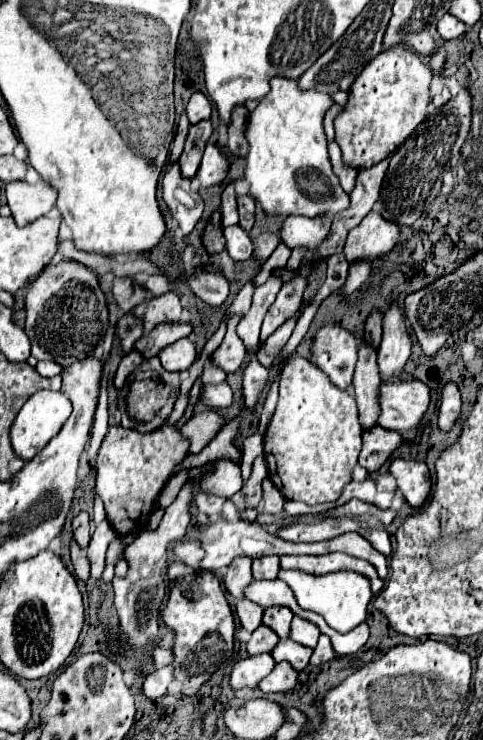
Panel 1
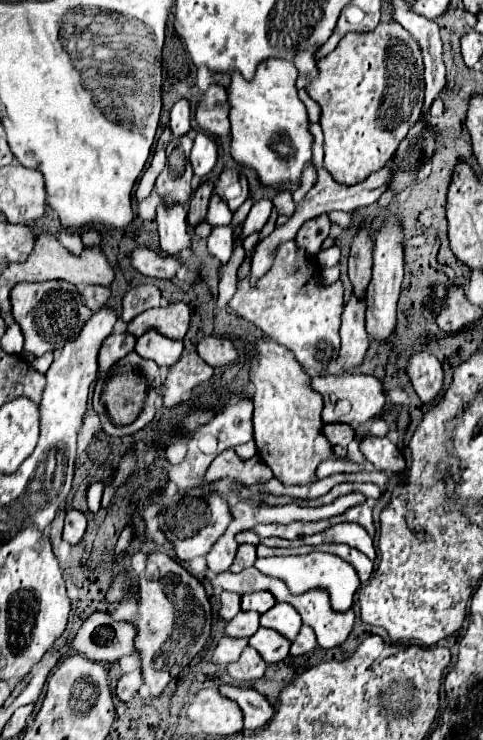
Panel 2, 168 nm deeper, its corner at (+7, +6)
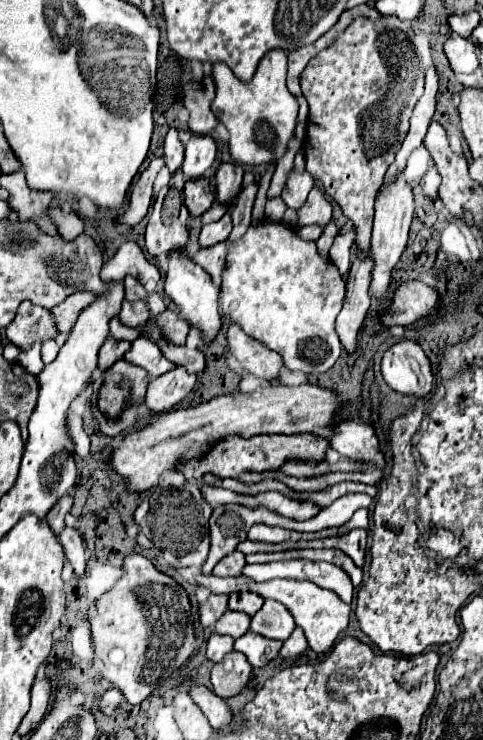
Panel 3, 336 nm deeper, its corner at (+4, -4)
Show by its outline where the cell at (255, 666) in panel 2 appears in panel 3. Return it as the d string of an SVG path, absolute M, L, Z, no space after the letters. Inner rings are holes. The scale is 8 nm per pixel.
M230 651L222 663L214 663L210 671L210 683L218 697L238 695L250 681L250 663L238 651Z

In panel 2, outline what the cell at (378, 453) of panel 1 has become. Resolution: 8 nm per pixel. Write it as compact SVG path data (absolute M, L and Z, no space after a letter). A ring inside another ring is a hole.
M329 423L329 425L323 427L323 433L333 443L335 457L345 457L347 455L347 445L355 439L355 429L347 423Z

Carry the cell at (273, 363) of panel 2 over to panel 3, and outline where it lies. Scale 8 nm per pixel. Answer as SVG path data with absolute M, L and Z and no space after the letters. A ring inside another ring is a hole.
M232 321L228 325L228 349L238 359L246 373L252 373L260 379L274 381L284 367L282 359L274 351L266 351L266 347L252 337L248 337L242 329L238 329Z

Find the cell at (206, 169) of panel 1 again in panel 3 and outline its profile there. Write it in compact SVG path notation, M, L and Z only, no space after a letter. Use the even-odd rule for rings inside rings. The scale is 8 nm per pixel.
M192 135L184 147L186 147L186 157L182 165L184 177L186 179L202 177L216 159L216 141L212 139L212 135Z

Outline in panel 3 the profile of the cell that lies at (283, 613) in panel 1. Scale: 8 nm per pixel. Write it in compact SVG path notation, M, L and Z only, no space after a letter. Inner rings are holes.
M246 591L246 593L230 593L228 603L230 603L232 611L242 611L246 615L254 615L262 607L264 599Z

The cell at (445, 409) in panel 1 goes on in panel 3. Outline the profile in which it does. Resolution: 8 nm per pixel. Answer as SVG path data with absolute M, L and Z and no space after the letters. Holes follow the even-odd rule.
M400 341L382 355L382 377L398 393L426 397L434 387L428 357L416 341Z

